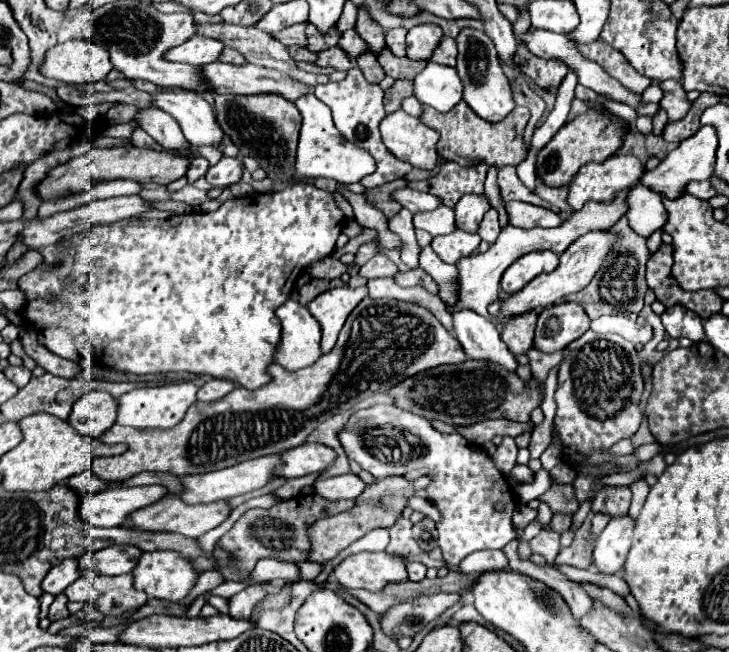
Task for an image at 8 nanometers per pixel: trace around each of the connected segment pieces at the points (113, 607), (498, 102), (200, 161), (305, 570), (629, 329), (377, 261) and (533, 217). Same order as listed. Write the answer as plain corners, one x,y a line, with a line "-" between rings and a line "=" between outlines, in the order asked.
132,573
118,577
98,575
94,579
94,587
100,591
98,609
108,617
116,617
128,609
142,607
146,603
146,593
134,587
=
464,27
460,31
460,35
456,37
456,43
458,43
456,69
458,69
458,75
464,83
464,101
472,107
472,111
478,117
482,117
490,123
502,121
514,109
514,101
512,101
510,83
508,83
508,79
500,67
494,45
482,43
482,31
476,31
470,27
=
190,153
188,159
190,159
190,167
188,167
188,173
186,173
186,176
190,179
188,184
191,185
196,180
200,179
200,177
206,175
206,171
208,171
208,161
206,161
204,157
196,155
196,153
=
304,562
298,565
302,575
302,580
313,580
323,570
323,565
313,562
=
604,315
590,321
590,329
596,333
618,333
630,343
646,343
652,337
650,325
640,325
626,315
=
376,255
366,265
362,265
358,273
366,279
376,279
376,277
392,277
392,275
396,275
396,271
398,271
398,267
388,257
=
510,201
506,203
508,207
508,219
512,225
524,229
534,227
558,227
564,219
560,213
554,213
544,207
536,207
530,203
520,203
520,201

